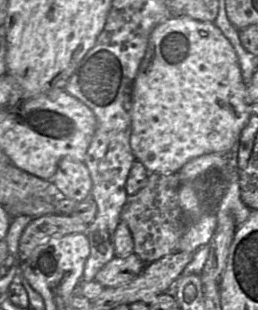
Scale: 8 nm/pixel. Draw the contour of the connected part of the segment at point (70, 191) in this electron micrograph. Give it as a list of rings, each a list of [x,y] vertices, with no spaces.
[[[62,158],[53,177],[53,183],[66,198],[78,203],[92,197],[92,179],[85,162]]]

